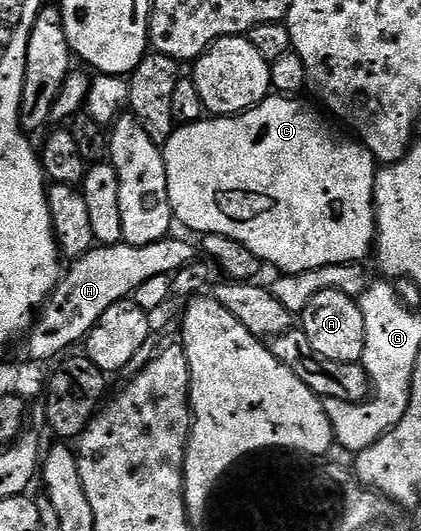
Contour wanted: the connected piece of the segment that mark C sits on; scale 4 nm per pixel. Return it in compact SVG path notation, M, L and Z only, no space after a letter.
M271 94L248 112L237 118L203 118L197 124L183 124L175 127L173 134L162 148L162 157L166 163L168 174L168 194L172 202L174 219L179 225L191 228L197 234L207 236L227 236L252 250L263 265L271 264L279 268L282 274L299 274L306 271L316 271L320 267L333 264L356 264L365 261L365 256L371 255L376 244L376 213L374 210L374 181L376 179L376 161L365 144L357 139L349 140L346 136L334 132L329 124L331 121L317 107L309 108L301 104L301 99L291 98L281 94Z

